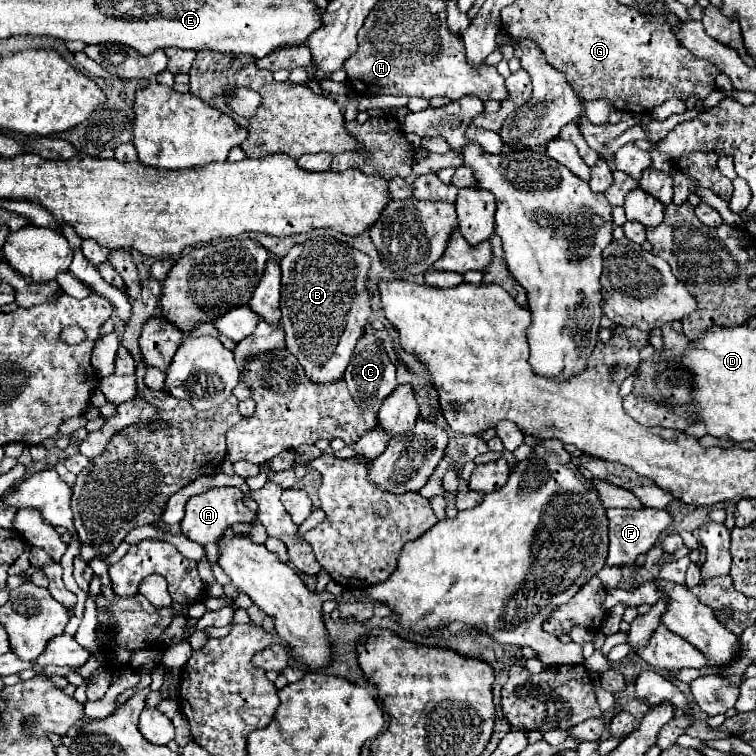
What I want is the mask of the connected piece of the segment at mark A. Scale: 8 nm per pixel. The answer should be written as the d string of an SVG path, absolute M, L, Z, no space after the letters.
M222 486L222 488L210 488L198 496L192 496L186 502L186 516L180 522L182 526L182 534L198 544L208 544L208 542L216 542L228 526L236 524L236 522L254 522L256 514L250 512L244 504L244 494L240 492L240 488L234 486Z

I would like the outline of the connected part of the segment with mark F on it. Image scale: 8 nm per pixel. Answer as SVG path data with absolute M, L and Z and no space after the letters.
M608 508L608 538L610 538L610 552L606 566L626 566L634 564L636 556L642 552L648 552L658 536L672 524L672 514L666 510L656 508L638 508L638 510L622 510L622 508Z

